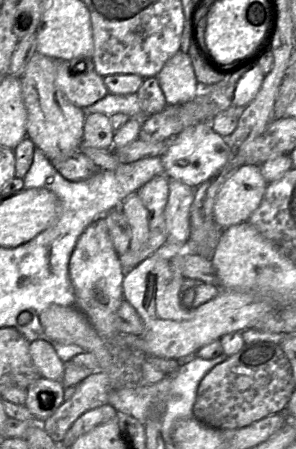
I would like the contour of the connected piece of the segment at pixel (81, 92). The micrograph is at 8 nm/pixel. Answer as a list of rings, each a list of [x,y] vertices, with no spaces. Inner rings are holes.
[[[56,60],[56,70],[57,88],[76,106],[88,107],[109,94],[104,77],[95,70],[73,74],[65,60]]]

